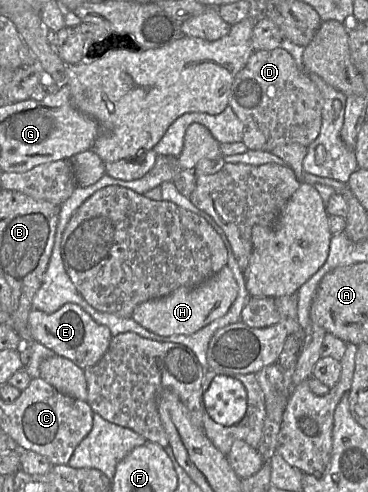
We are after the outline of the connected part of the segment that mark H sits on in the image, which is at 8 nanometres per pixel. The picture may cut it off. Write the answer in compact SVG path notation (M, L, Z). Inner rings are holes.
M225 265L219 272L195 287L180 287L169 295L136 306L132 318L142 327L161 337L191 335L214 320L223 317L238 294L238 284Z

